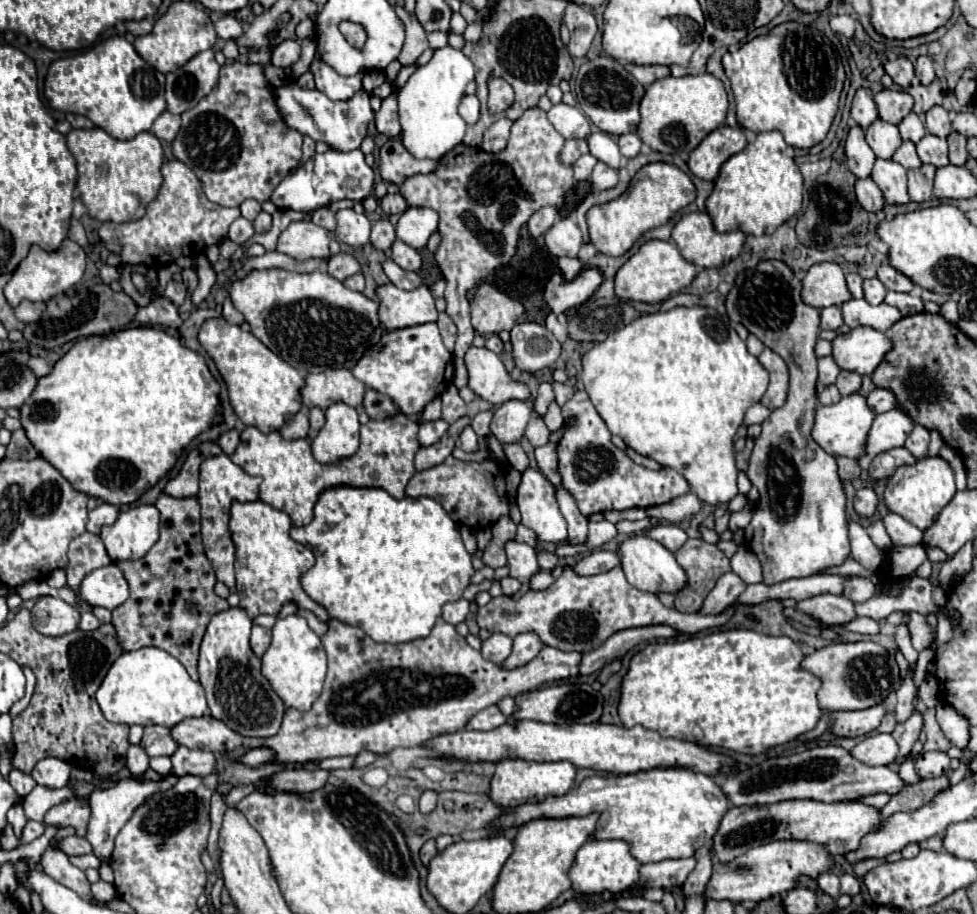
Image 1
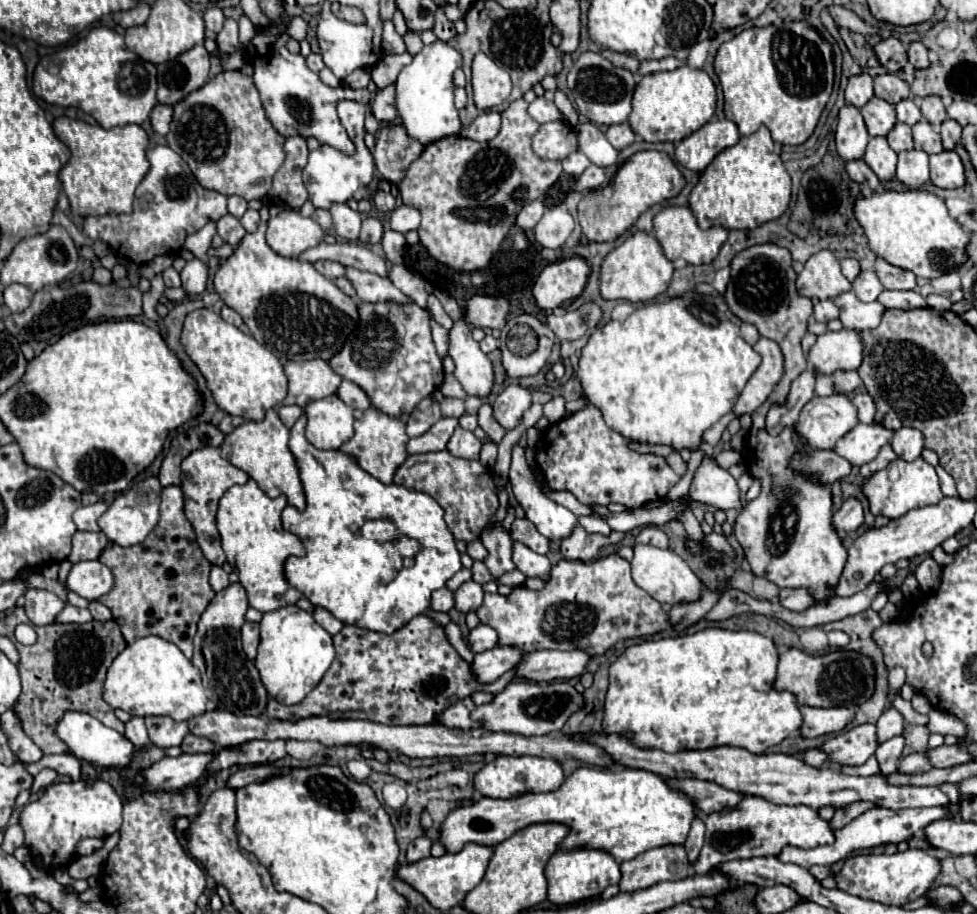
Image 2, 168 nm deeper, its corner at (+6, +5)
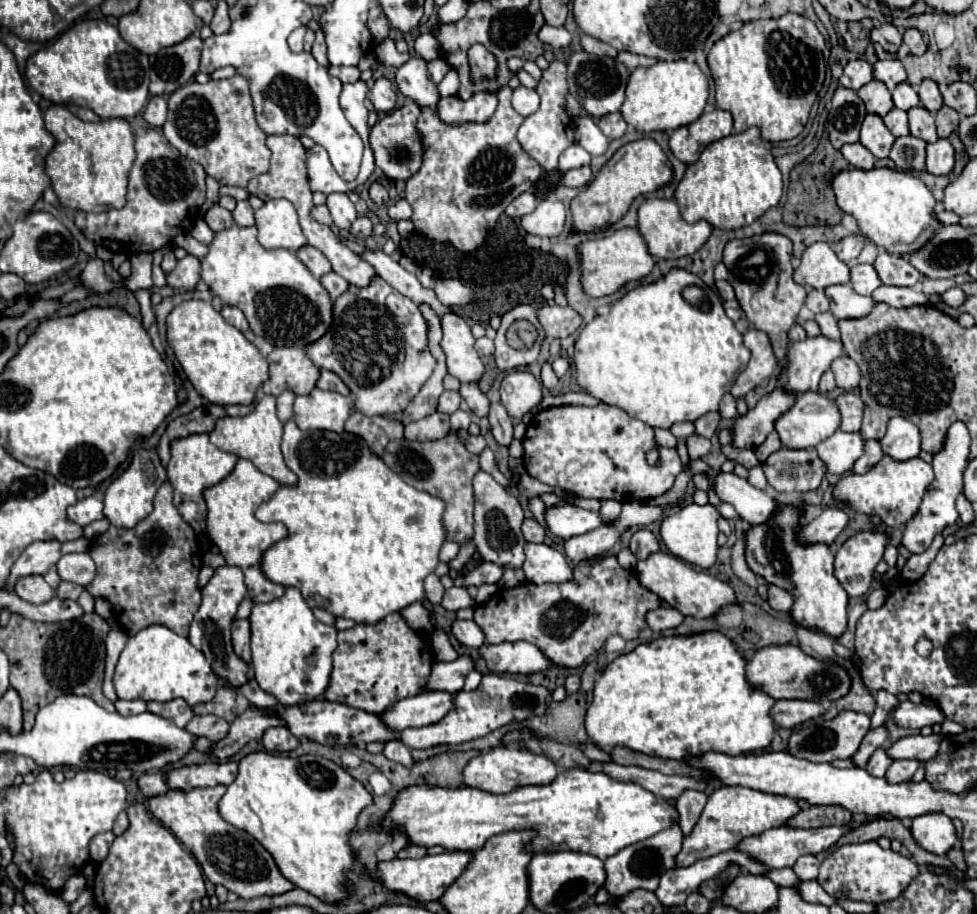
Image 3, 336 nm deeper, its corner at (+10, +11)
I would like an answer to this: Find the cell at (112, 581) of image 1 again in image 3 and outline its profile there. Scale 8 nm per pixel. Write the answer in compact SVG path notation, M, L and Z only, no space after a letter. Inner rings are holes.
M65 554L61 556L61 560L57 562L57 572L61 576L61 580L79 584L79 586L87 586L91 584L91 580L95 578L95 562L91 560L91 556L85 554Z

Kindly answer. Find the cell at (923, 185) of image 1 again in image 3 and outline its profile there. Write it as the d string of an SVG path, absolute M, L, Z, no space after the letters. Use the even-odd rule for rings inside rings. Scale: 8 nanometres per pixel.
M915 136L897 138L891 148L889 158L903 172L921 172L925 170L925 146L927 142Z

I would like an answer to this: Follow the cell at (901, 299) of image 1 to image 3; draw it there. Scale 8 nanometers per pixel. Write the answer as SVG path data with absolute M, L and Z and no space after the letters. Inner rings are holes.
M879 286L873 292L875 302L885 302L893 308L905 308L905 306L915 306L915 304L929 304L929 296L915 290L915 288L905 288L905 286Z

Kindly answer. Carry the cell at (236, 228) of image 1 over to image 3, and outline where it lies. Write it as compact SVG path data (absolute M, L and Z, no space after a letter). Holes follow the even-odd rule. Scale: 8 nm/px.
M213 206L207 214L205 214L205 222L209 224L209 228L217 234L221 230L227 230L231 228L235 222L233 222L233 216L229 210L221 208L221 206Z

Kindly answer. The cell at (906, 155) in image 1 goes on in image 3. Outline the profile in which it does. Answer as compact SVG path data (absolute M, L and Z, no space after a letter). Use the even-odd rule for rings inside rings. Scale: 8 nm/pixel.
M893 108L885 118L883 118L885 126L891 130L891 134L895 138L899 136L909 136L909 124L907 124L907 112L899 110L899 108Z

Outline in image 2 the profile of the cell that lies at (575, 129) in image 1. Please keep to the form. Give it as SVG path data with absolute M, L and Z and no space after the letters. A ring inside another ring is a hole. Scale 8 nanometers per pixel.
M537 96L537 98L529 104L527 112L529 112L529 116L531 116L533 120L537 120L539 124L543 124L543 122L553 122L553 120L563 120L563 118L565 118L565 116L555 108L555 104L553 104L553 102L547 102L543 96Z

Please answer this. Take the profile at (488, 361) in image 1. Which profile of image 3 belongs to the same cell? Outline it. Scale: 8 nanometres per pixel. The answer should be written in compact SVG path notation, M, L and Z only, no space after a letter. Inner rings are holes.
M447 312L441 318L441 324L443 324L441 348L447 356L449 374L463 384L479 382L485 372L485 366L473 348L475 338L471 334L471 328L461 316L453 312Z

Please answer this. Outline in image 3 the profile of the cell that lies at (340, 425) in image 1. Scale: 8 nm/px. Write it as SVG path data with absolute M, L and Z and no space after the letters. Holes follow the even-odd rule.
M315 388L305 396L295 398L295 422L301 430L331 430L343 432L351 414L351 400L339 392Z

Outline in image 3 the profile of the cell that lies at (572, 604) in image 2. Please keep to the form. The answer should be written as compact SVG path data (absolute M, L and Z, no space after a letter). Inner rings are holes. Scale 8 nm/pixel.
M605 556L577 564L573 568L573 580L569 582L525 582L499 590L475 608L475 622L485 632L489 644L527 640L539 646L553 664L577 668L601 650L609 636L619 634L625 640L637 638L637 634L647 628L645 614L657 606L659 598L639 584L635 572L621 568L617 556Z

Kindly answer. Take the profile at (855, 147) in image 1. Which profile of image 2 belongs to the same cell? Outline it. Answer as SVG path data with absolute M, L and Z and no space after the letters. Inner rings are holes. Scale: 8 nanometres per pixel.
M845 104L839 110L835 142L837 142L837 152L843 160L863 158L867 142L869 142L869 134L867 134L867 126L863 122L859 108Z

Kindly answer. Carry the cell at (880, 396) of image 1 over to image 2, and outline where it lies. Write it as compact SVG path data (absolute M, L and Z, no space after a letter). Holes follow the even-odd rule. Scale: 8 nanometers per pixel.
M865 392L865 394L857 394L855 398L853 398L853 404L855 404L855 408L857 408L857 418L859 418L859 422L863 422L863 424L871 424L873 422L873 416L875 416L875 402L873 402L873 398Z

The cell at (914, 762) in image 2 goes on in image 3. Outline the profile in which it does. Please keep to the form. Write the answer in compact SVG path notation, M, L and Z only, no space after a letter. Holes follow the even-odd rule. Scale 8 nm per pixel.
M893 760L893 764L889 766L885 778L887 778L889 782L911 780L917 768L919 768L919 760Z

